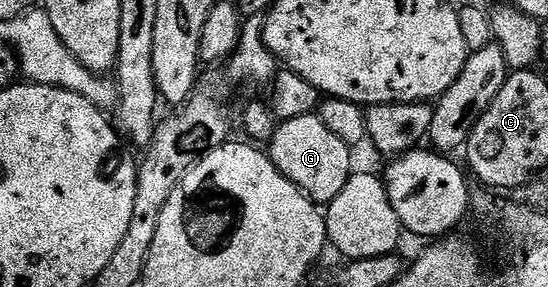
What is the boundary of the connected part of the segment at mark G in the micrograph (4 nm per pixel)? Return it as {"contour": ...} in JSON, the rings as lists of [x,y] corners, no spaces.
{"contour":[[[314,113],[281,122],[268,142],[268,156],[280,175],[284,175],[319,207],[330,205],[332,199],[344,191],[344,183],[348,183],[352,172],[350,153],[351,146],[343,143],[337,135],[332,135],[332,131],[328,131]]]}

